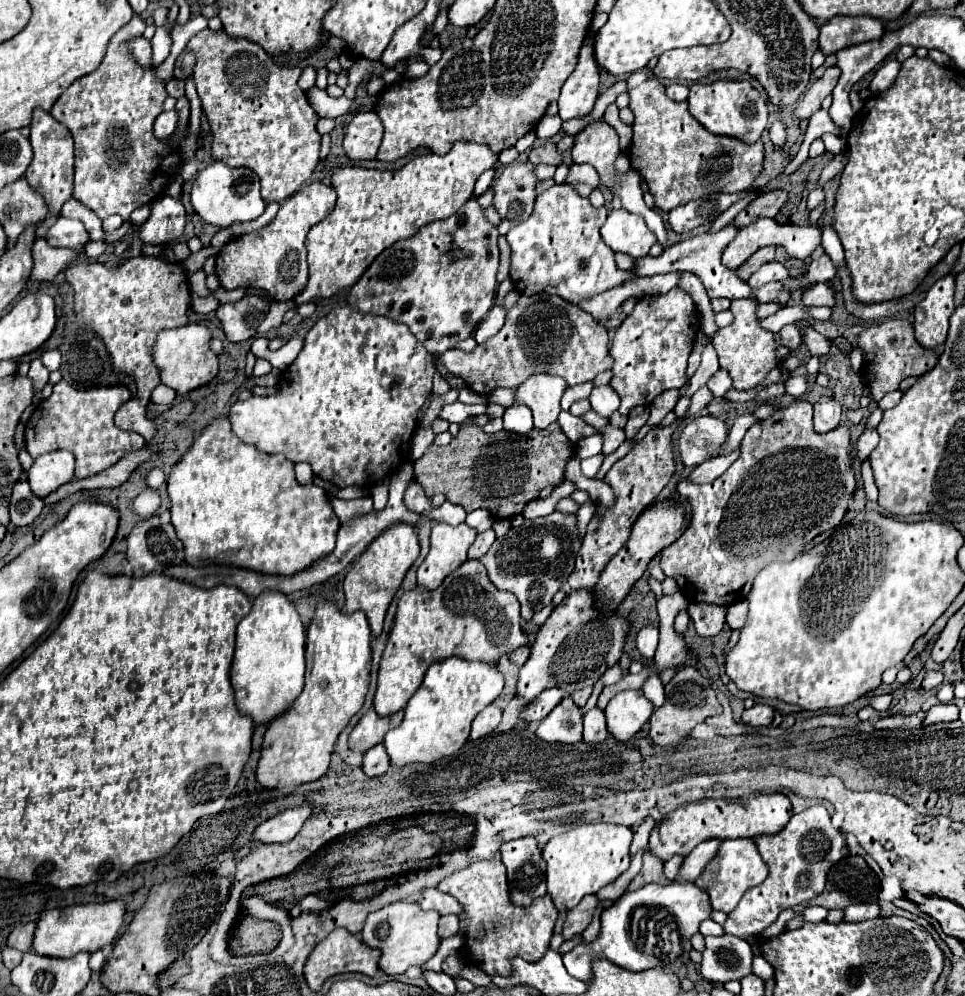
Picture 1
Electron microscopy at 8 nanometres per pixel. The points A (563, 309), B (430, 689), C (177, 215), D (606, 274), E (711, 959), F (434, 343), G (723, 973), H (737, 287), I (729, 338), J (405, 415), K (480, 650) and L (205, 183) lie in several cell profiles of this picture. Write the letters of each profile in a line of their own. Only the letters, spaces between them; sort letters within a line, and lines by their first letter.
A
B
C
D
E G
F
H
I
J
K
L

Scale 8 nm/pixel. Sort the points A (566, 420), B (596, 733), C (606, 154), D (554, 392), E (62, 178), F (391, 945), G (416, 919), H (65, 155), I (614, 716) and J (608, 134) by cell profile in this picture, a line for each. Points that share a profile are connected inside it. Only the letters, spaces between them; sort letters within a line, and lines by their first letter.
A
B
C J
D
E H
F G
I

